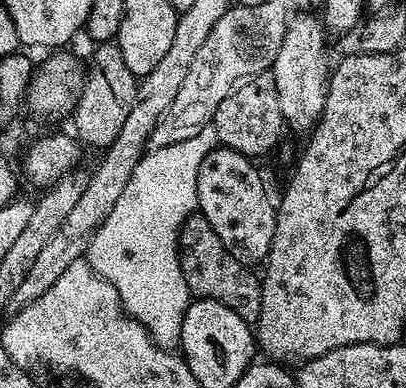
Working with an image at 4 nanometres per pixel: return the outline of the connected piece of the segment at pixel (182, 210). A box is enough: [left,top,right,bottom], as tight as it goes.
[89,131,215,347]

